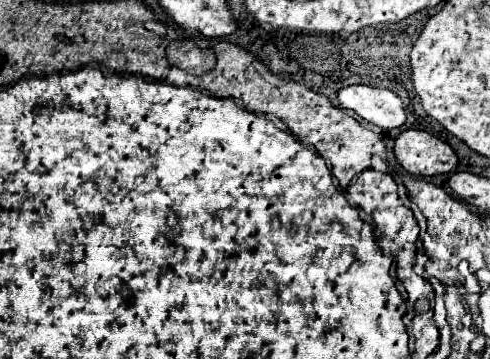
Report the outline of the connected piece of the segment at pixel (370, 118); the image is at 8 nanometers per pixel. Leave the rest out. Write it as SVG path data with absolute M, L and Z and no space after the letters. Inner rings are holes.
M351 85L339 91L339 101L345 109L355 111L367 123L373 123L387 131L397 129L407 121L401 99L389 89Z

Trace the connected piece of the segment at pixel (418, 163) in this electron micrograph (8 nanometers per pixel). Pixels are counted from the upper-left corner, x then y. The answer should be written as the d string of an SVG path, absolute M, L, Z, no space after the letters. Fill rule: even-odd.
M415 129L403 131L397 137L395 157L405 171L423 177L451 175L459 167L455 151L445 141Z

